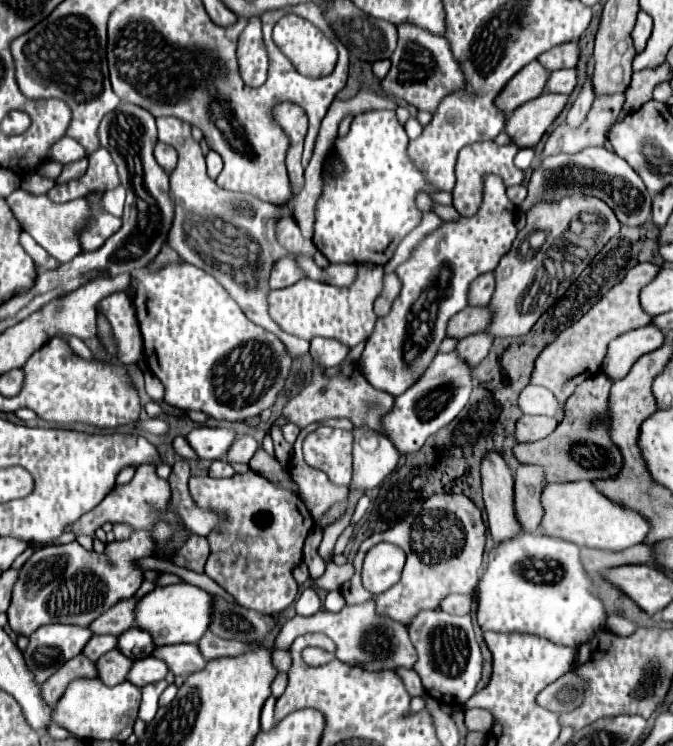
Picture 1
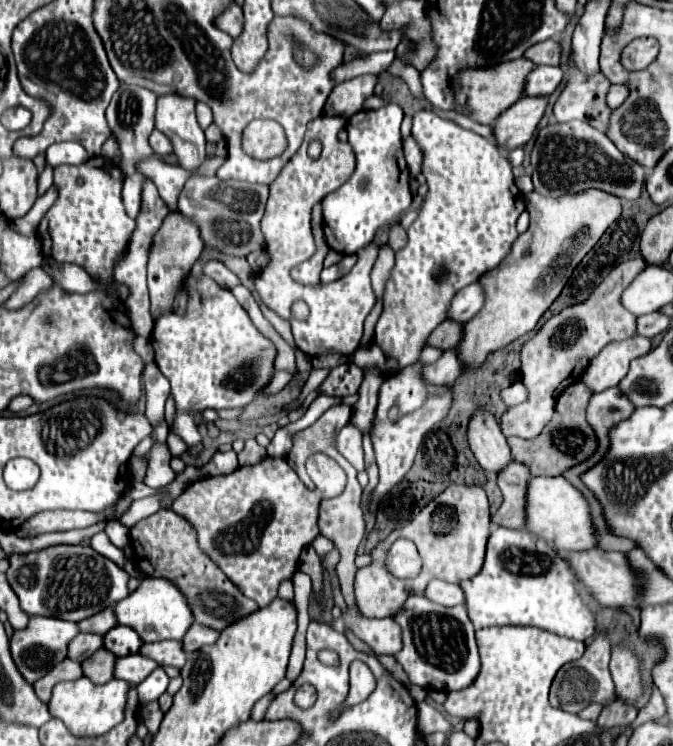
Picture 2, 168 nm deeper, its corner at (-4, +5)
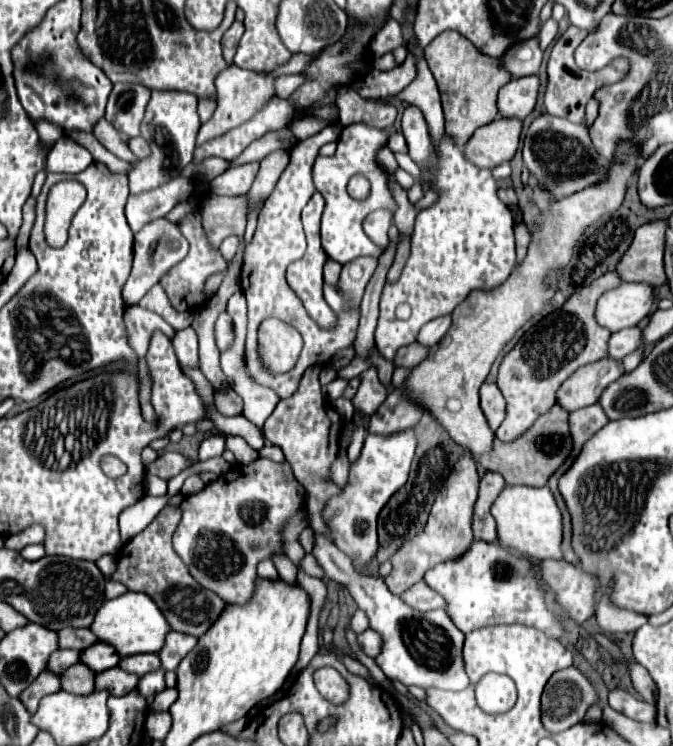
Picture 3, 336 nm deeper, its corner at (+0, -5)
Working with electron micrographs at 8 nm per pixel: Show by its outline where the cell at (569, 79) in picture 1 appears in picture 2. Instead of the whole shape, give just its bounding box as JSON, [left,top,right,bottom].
[524,66,562,96]

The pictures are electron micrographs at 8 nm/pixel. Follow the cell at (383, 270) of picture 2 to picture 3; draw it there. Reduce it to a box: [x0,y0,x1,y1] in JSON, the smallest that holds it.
[364,210,392,252]

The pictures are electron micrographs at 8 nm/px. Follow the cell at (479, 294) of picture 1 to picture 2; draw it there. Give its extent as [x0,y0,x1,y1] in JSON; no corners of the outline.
[448,282,482,322]

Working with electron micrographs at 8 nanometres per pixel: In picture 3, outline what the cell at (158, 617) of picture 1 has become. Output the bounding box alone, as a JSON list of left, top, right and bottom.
[90,592,172,656]

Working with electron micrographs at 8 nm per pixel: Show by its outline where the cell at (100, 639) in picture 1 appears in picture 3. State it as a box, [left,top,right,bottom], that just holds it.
[48,648,80,674]

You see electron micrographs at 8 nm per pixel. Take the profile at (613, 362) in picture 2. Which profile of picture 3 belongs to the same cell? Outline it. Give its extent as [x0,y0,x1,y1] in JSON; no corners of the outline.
[556,358,624,410]

